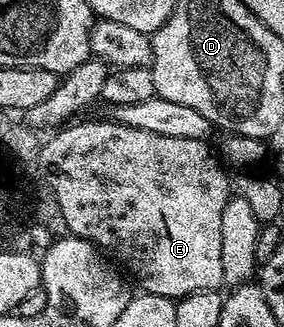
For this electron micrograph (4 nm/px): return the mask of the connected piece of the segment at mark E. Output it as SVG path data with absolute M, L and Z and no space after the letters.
M113 119L86 120L59 128L45 138L42 146L42 164L45 172L50 172L48 184L59 199L69 232L91 241L107 254L115 253L145 292L181 299L193 293L221 290L224 267L220 267L220 219L224 219L224 207L232 196L231 174L215 154L215 158L210 154L209 144L152 135L152 131L140 131Z

